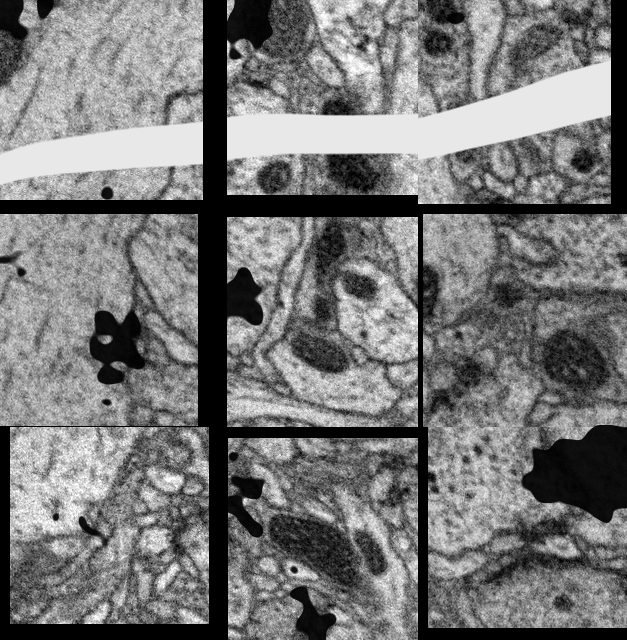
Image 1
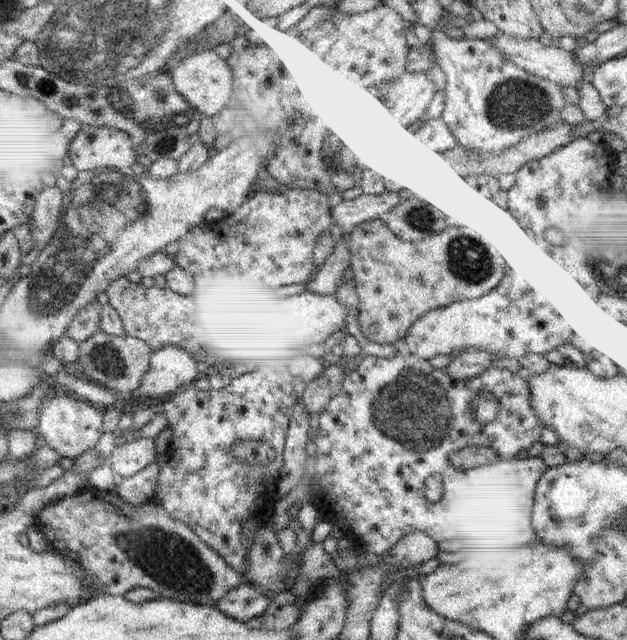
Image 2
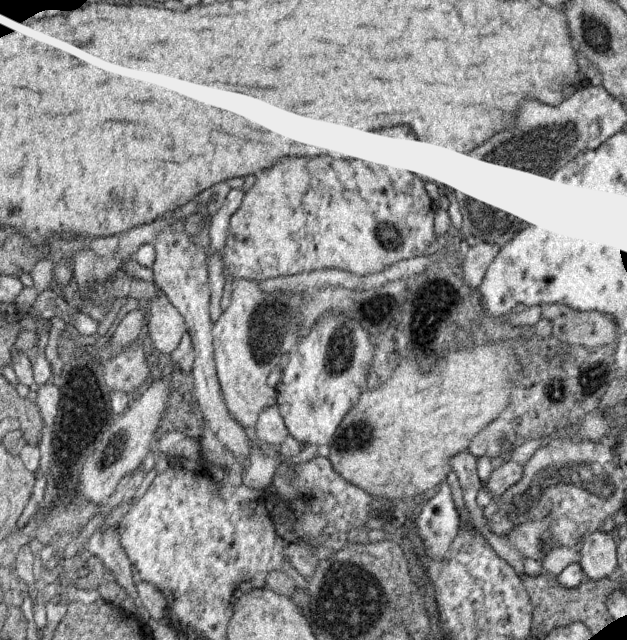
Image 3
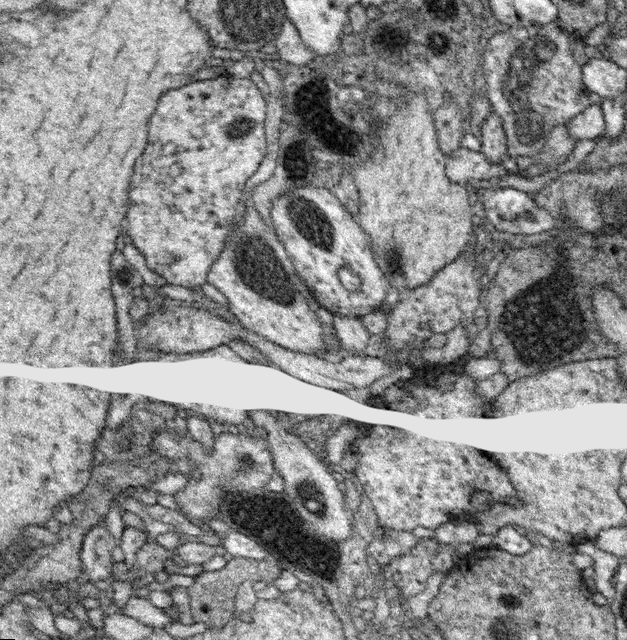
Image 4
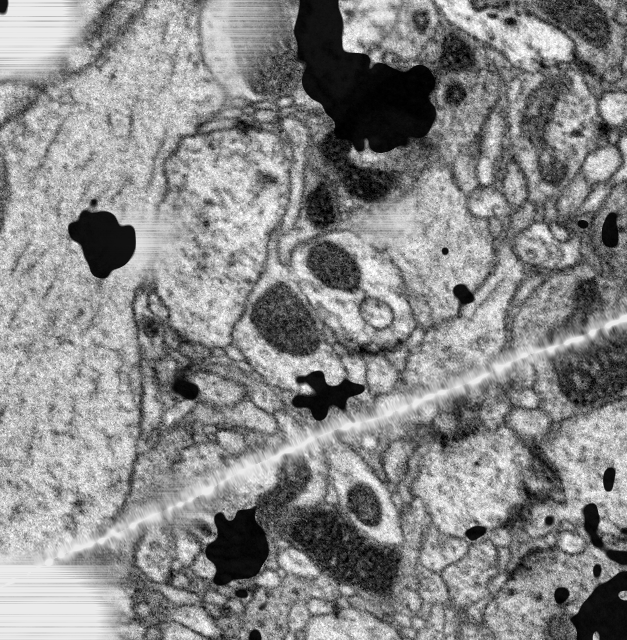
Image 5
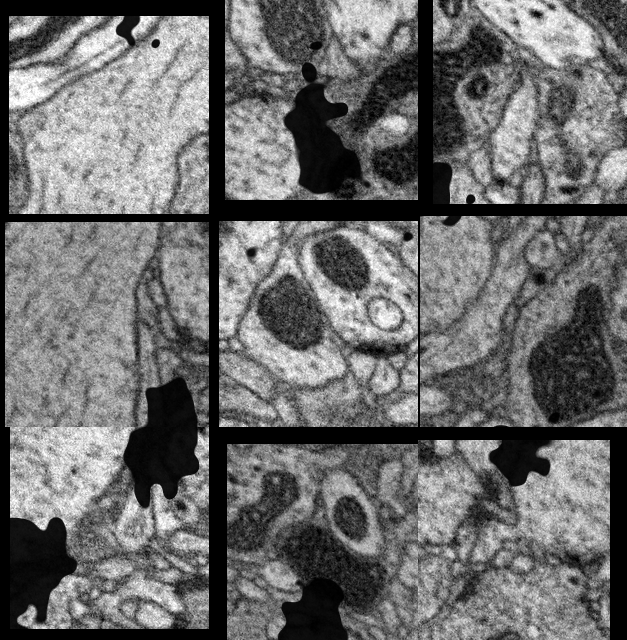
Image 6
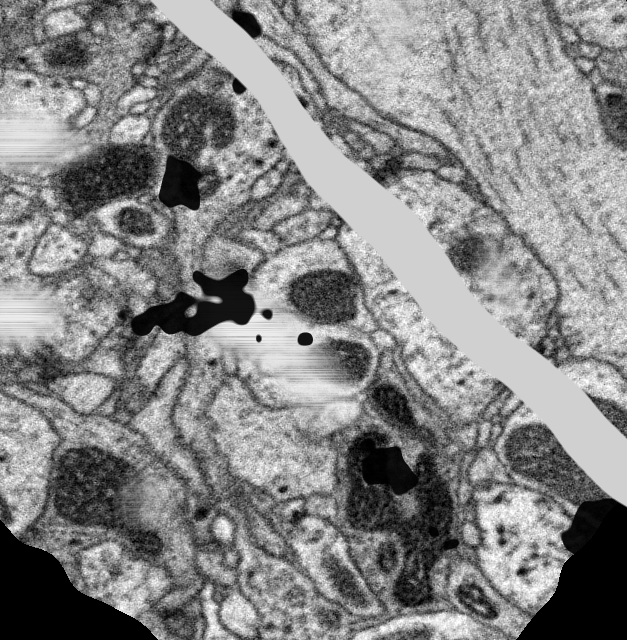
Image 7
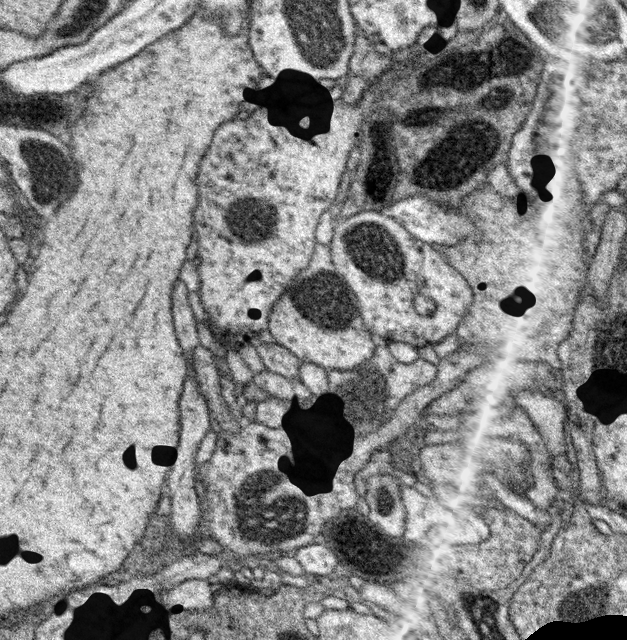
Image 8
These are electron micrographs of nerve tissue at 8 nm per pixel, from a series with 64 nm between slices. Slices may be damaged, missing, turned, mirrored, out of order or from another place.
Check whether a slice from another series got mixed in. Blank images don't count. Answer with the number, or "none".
2

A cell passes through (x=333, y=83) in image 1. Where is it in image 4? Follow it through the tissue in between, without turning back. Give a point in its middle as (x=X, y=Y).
(x=290, y=47)

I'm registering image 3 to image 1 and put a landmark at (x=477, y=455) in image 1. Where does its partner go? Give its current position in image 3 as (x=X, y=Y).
(x=216, y=535)

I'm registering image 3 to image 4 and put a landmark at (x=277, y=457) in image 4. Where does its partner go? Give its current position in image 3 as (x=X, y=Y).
(x=145, y=399)

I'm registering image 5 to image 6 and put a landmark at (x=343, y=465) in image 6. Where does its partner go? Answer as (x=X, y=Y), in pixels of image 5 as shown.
(x=357, y=451)

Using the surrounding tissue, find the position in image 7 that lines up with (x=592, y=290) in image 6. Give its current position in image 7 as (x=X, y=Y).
(x=161, y=549)

